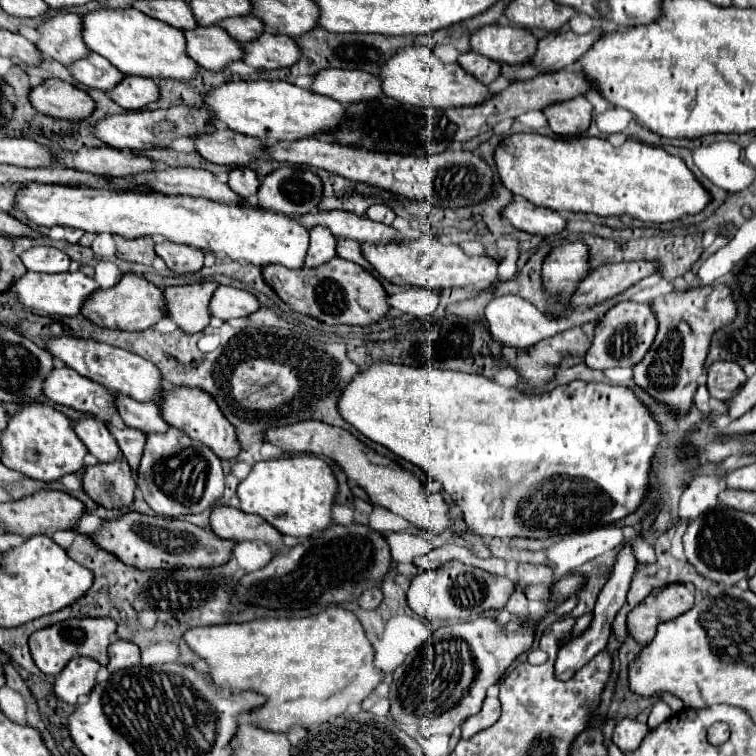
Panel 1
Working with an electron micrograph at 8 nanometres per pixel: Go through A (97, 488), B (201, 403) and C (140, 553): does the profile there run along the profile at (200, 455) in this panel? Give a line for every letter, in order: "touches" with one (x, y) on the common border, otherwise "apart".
A: touches (136, 482)
B: touches (199, 442)
C: touches (169, 517)

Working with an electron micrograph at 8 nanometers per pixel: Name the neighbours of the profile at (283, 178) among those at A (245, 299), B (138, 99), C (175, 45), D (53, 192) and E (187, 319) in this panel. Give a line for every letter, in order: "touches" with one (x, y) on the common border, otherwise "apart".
A: apart
B: apart
C: apart
D: touches (274, 211)
E: apart

